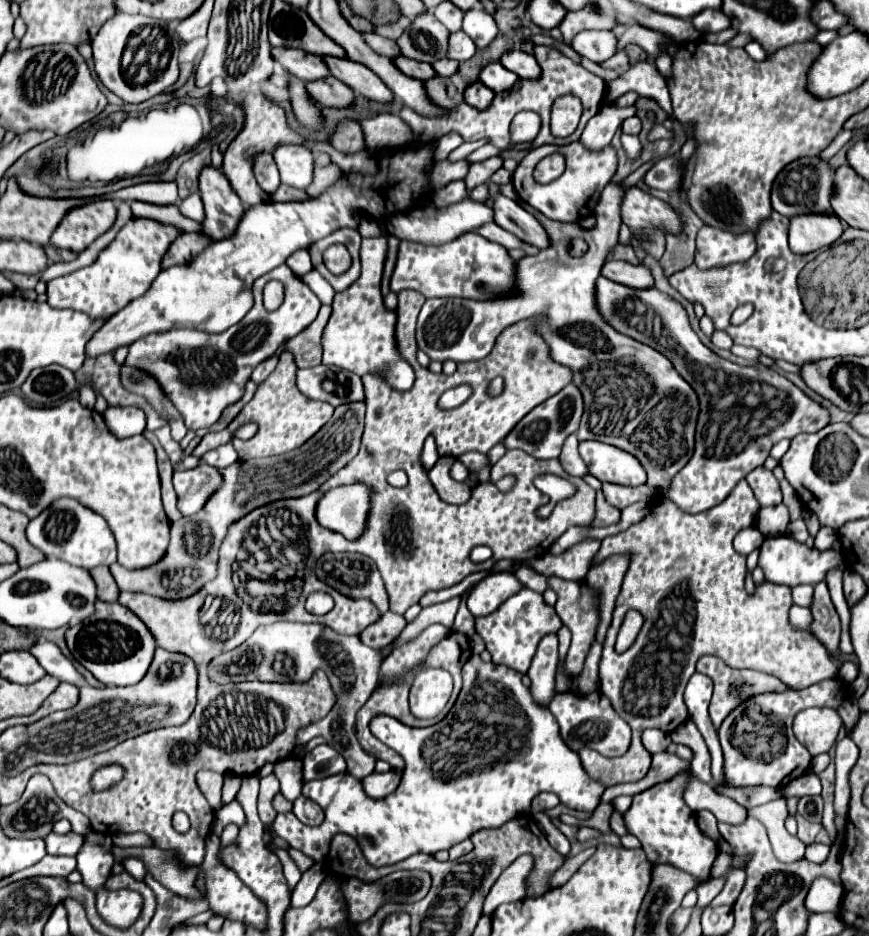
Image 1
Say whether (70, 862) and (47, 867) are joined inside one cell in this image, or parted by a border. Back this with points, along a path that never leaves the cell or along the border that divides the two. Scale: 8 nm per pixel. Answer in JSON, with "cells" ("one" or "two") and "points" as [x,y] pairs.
{"cells":"one","points":[[59,862]]}

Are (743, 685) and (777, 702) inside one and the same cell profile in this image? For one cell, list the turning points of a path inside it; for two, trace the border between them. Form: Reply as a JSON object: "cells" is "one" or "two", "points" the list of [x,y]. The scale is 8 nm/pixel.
{"cells":"two","points":[[740,706],[743,706],[745,702],[748,702],[748,699],[756,698],[758,695],[772,694],[773,692],[783,693],[784,691],[791,690]]}

